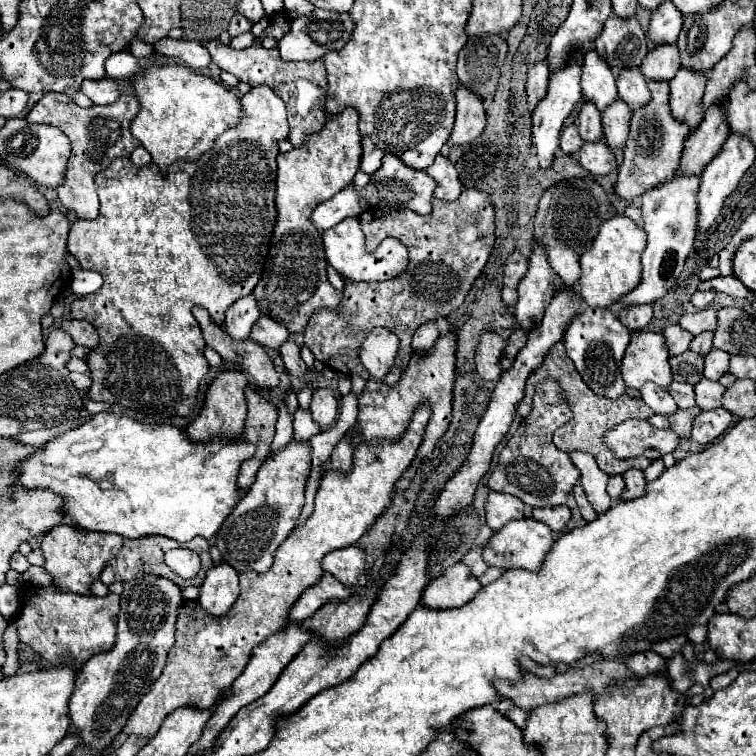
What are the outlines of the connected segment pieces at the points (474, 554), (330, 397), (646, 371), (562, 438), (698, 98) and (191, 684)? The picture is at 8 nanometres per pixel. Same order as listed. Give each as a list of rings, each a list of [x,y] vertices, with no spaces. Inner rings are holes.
[[[480,545],[480,547],[472,549],[470,553],[466,553],[462,559],[462,563],[466,563],[472,569],[472,575],[476,575],[476,577],[480,577],[488,569],[488,563],[482,559],[482,551],[484,551],[484,547]]]
[[[316,389],[312,395],[312,405],[310,405],[310,413],[314,423],[320,429],[328,429],[336,417],[338,417],[338,401],[334,399],[334,391],[332,389]]]
[[[636,331],[636,333],[632,333],[630,345],[628,345],[626,353],[624,353],[620,371],[622,371],[622,377],[624,377],[626,385],[632,387],[632,389],[640,389],[646,381],[652,381],[658,387],[668,389],[670,383],[672,383],[672,369],[670,369],[668,359],[670,359],[670,353],[666,351],[666,341],[664,341],[662,333]]]
[[[558,341],[558,343],[548,351],[548,355],[544,357],[542,365],[540,365],[536,371],[532,371],[532,375],[530,375],[528,381],[526,381],[524,399],[518,403],[518,409],[516,409],[522,417],[526,417],[526,415],[530,413],[534,387],[536,387],[538,383],[542,383],[544,379],[554,379],[554,381],[562,387],[562,395],[566,397],[566,403],[568,403],[570,409],[574,411],[574,419],[572,419],[570,423],[566,423],[564,427],[558,428],[553,435],[553,442],[560,450],[574,451],[574,449],[580,449],[580,451],[590,451],[590,453],[596,457],[598,467],[600,467],[606,475],[624,473],[628,467],[646,469],[646,467],[650,465],[652,460],[646,459],[646,457],[624,459],[624,461],[622,461],[622,459],[616,459],[616,457],[610,453],[610,449],[602,443],[602,435],[604,435],[610,427],[614,427],[614,425],[618,425],[618,423],[622,423],[622,421],[626,421],[626,419],[648,419],[648,417],[652,415],[650,407],[648,407],[642,399],[630,399],[628,395],[622,395],[620,399],[612,401],[612,399],[604,399],[604,397],[594,395],[594,393],[586,387],[586,383],[582,381],[582,377],[578,375],[578,371],[574,369],[572,359],[570,359],[570,357],[566,355],[566,351],[564,351],[564,343]]]
[[[680,69],[678,75],[670,81],[670,113],[676,121],[686,123],[692,135],[702,121],[702,95],[704,95],[706,75]]]
[[[422,405],[414,413],[410,429],[396,443],[384,443],[382,439],[374,439],[370,445],[356,443],[358,449],[354,451],[354,469],[350,475],[336,475],[334,471],[328,471],[322,477],[314,499],[314,513],[306,525],[302,529],[294,529],[278,547],[274,563],[266,573],[240,573],[240,595],[224,617],[210,617],[196,601],[186,601],[180,607],[176,643],[168,653],[168,663],[160,679],[154,681],[150,693],[142,697],[130,715],[120,739],[132,733],[150,739],[170,711],[178,707],[210,709],[220,699],[224,689],[228,689],[248,665],[252,649],[258,643],[264,643],[266,637],[282,631],[290,623],[288,613],[302,591],[314,587],[314,583],[322,579],[322,557],[330,551],[354,545],[386,509],[394,483],[402,477],[416,455],[428,419],[430,407]]]

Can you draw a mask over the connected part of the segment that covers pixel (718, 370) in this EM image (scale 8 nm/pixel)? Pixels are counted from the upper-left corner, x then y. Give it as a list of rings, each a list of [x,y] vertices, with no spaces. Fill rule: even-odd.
[[[712,349],[706,357],[704,357],[704,377],[710,381],[718,381],[726,371],[728,371],[728,363],[730,363],[730,355],[726,355],[726,351],[718,351]]]

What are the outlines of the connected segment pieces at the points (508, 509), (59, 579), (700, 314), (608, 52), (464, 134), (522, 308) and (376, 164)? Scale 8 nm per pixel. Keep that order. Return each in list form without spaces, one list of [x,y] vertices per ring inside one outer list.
[[[490,491],[488,501],[486,501],[486,525],[492,527],[494,531],[500,531],[506,523],[524,519],[524,503],[506,493],[494,493]]]
[[[58,525],[42,537],[40,549],[44,553],[44,569],[52,577],[52,587],[58,591],[72,591],[90,595],[92,583],[100,577],[102,569],[116,557],[122,547],[120,535],[102,535],[76,531],[70,525]]]
[[[710,305],[706,309],[700,309],[700,311],[694,311],[694,313],[688,313],[688,315],[682,315],[680,317],[680,325],[690,331],[692,335],[700,335],[704,331],[716,331],[716,313],[720,311],[718,305]]]
[[[608,17],[608,21],[604,23],[604,29],[600,33],[600,37],[594,41],[596,51],[600,57],[606,59],[608,67],[612,67],[612,71],[618,75],[622,69],[638,69],[642,59],[648,53],[648,43],[646,43],[646,35],[638,23],[636,17],[632,19],[620,19],[620,17]]]
[[[464,85],[456,91],[456,121],[450,135],[450,145],[468,145],[482,135],[486,125],[482,101],[472,95]]]
[[[534,243],[528,273],[518,285],[520,299],[514,311],[518,325],[526,327],[526,331],[530,331],[542,321],[542,315],[554,297],[554,279],[556,271],[548,265],[544,249]]]
[[[364,137],[362,139],[362,161],[360,161],[360,169],[368,175],[372,175],[376,169],[380,169],[382,165],[382,157],[384,157],[384,151],[378,149],[372,139]]]

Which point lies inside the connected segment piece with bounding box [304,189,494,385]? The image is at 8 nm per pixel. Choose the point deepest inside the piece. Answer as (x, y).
(448, 250)

